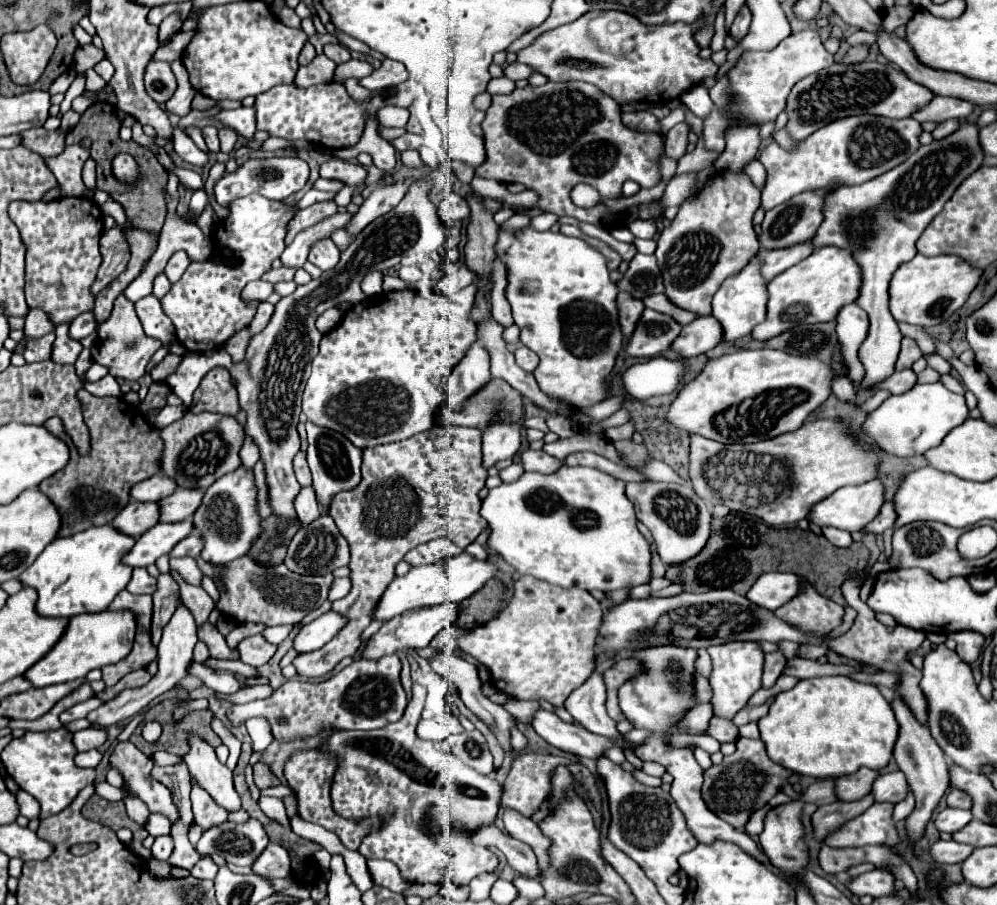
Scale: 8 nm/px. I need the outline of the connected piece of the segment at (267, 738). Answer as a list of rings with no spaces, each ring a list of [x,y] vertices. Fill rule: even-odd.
[[[249,718],[249,722],[245,722],[245,726],[249,730],[249,736],[253,740],[255,750],[265,750],[271,744],[273,736],[271,736],[267,718]]]

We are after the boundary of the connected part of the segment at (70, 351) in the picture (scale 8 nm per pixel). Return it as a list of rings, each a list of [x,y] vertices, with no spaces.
[[[63,322],[61,326],[55,328],[55,344],[53,344],[53,356],[51,360],[53,362],[59,362],[59,364],[73,364],[79,356],[79,352],[83,350],[81,342],[69,338],[69,322]]]

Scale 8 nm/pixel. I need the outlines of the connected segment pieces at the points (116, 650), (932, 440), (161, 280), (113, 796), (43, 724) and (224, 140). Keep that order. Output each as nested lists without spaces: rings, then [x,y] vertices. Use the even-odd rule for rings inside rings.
[[[103,610],[97,614],[77,614],[69,620],[69,628],[63,634],[63,638],[57,642],[57,646],[41,658],[37,664],[33,664],[25,678],[37,688],[49,686],[49,684],[61,684],[71,682],[75,678],[83,678],[93,668],[103,668],[107,664],[115,664],[121,658],[129,654],[133,648],[135,638],[135,614],[127,610]]]
[[[941,382],[935,384],[915,384],[911,390],[899,396],[891,396],[877,410],[873,410],[863,430],[871,440],[885,452],[895,456],[915,456],[937,446],[953,428],[969,418],[969,408],[965,396],[947,390]]]
[[[161,272],[161,274],[157,274],[155,276],[155,282],[153,282],[153,294],[161,300],[167,292],[169,292],[169,288],[171,288],[171,282],[167,280],[167,276],[165,276],[165,272]]]
[[[95,782],[95,788],[97,788],[97,794],[99,796],[103,796],[105,800],[125,800],[125,794],[123,794],[123,790],[121,788],[113,788],[111,784],[107,784],[107,782],[101,782],[101,784],[97,784]]]
[[[57,702],[51,712],[47,712],[43,718],[31,722],[31,730],[57,730],[57,728],[63,728],[63,724],[59,722],[59,714],[61,714],[63,710],[65,710],[65,708],[61,706],[61,702]]]
[[[221,128],[219,130],[219,140],[221,140],[221,152],[231,152],[235,148],[235,142],[237,142],[237,134],[235,130],[231,128]]]

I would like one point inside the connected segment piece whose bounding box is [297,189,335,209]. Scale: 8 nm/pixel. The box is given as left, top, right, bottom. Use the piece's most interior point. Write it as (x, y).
(312, 196)

